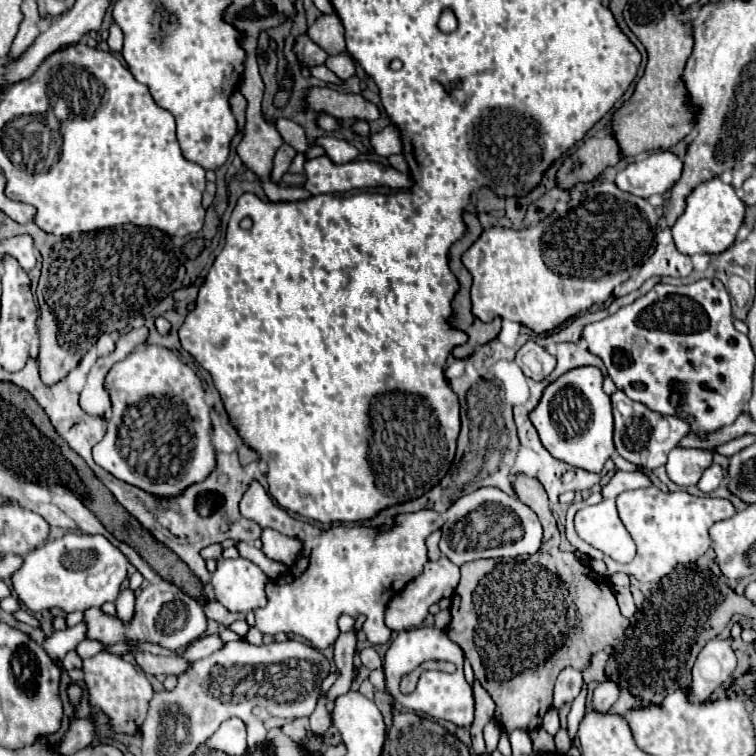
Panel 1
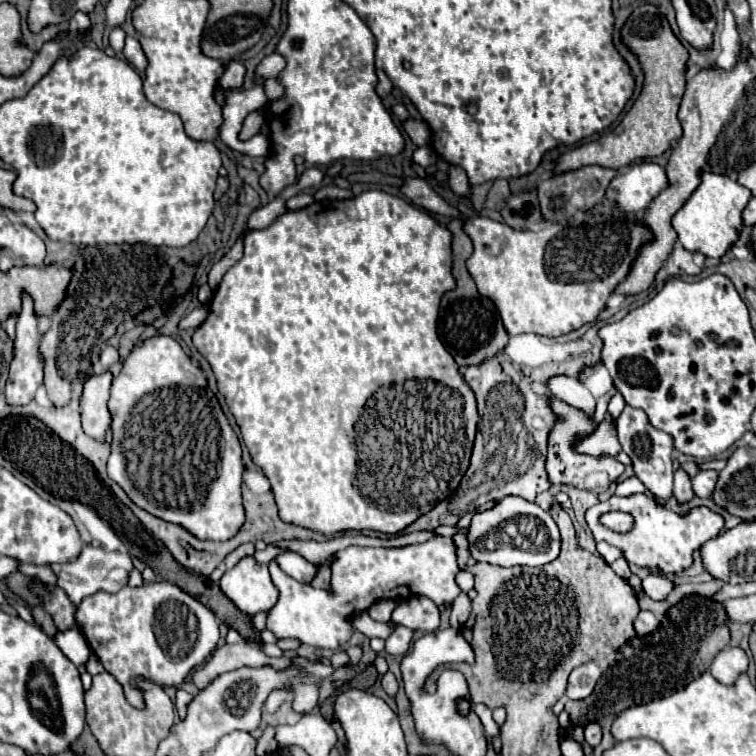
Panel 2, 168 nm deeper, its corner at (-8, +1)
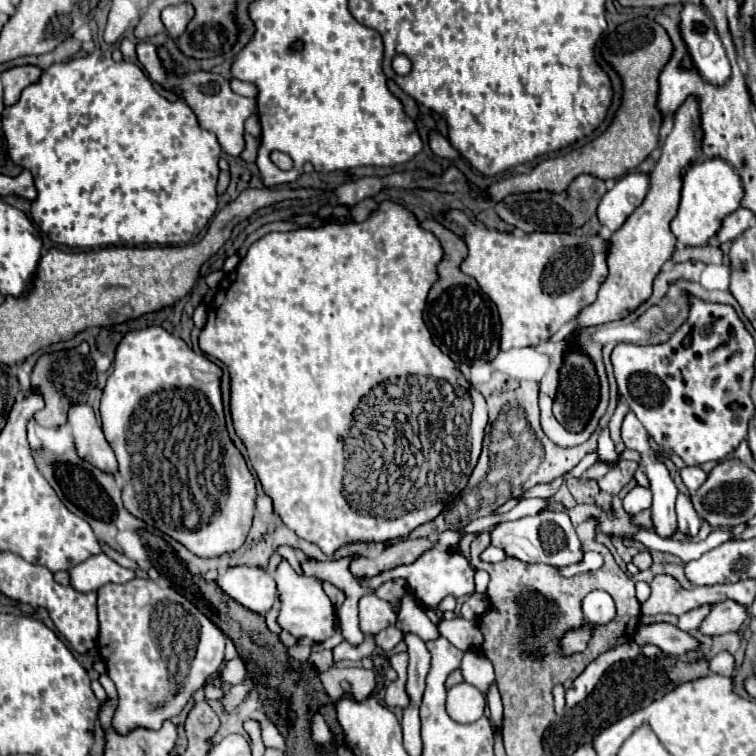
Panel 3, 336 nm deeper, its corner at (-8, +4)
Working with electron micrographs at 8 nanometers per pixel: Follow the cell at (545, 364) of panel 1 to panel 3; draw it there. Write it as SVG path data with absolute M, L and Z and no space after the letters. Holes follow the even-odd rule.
M603 431L599 435L599 447L597 447L597 459L595 459L595 465L607 465L609 469L617 467L619 463L619 455L613 447L613 441L609 437L609 431Z

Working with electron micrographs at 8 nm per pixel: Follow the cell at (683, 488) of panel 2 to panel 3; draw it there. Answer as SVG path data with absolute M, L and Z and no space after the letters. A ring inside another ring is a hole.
M687 495L677 497L677 519L679 519L679 531L681 533L685 533L689 537L695 537L699 533L701 521L699 521L697 513L693 513L693 505L691 505Z

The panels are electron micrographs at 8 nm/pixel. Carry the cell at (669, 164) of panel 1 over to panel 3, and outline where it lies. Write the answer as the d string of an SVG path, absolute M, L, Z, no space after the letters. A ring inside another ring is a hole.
M627 173L617 179L615 187L605 193L599 203L597 217L599 223L617 231L625 219L641 205L649 191L649 175L645 173Z

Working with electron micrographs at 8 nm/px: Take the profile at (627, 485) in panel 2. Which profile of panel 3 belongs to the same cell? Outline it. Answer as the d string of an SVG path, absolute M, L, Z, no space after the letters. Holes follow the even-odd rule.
M633 487L625 497L623 497L623 507L625 511L635 517L641 511L651 507L651 491L645 487Z

